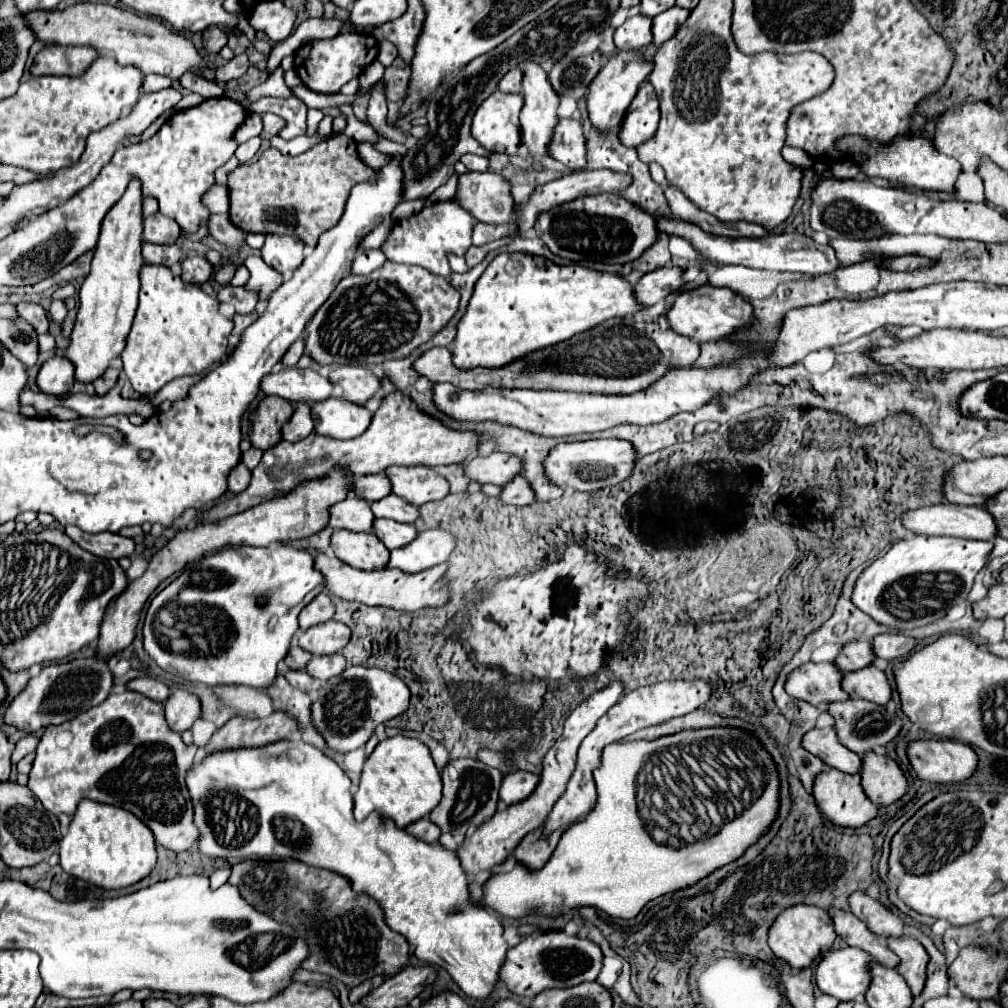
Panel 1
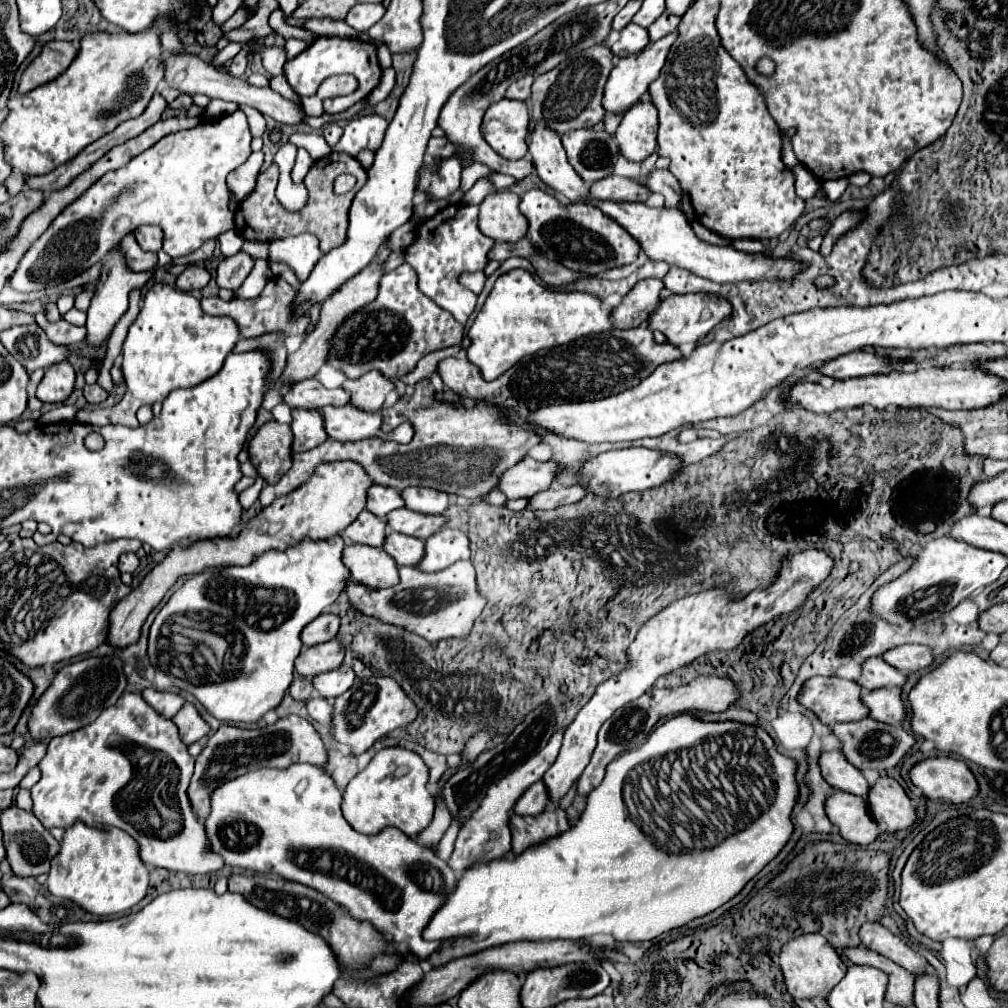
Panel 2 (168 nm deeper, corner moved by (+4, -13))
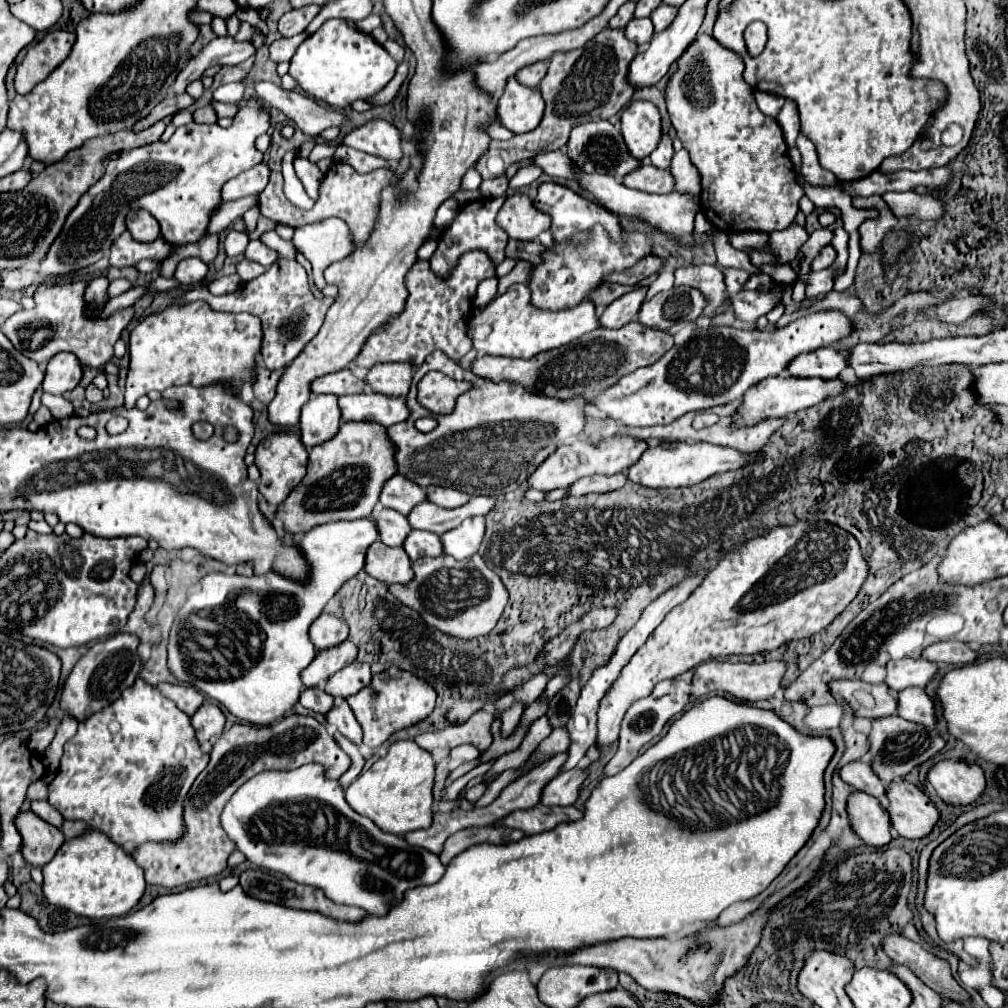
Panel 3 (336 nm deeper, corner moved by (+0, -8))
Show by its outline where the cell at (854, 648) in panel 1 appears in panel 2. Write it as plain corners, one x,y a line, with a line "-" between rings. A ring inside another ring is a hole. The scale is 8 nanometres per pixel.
870,657
862,665
862,677
858,679
858,685
864,691
874,691
874,689
892,687
892,685
902,687
906,679
908,679
906,673
888,665
886,661
882,661
882,657

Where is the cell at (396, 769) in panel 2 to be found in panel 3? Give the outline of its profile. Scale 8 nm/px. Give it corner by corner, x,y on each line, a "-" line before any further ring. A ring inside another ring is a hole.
398,740
390,744
386,756
378,758
354,784
346,790
346,802
360,816
370,818
380,830
404,836
432,824
432,786
434,786
434,758
428,750
412,740

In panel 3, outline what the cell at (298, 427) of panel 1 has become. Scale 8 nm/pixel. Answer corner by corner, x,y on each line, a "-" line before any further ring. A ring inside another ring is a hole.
322,394
312,396
300,414
300,440
310,450
330,438
340,430
340,410
338,396

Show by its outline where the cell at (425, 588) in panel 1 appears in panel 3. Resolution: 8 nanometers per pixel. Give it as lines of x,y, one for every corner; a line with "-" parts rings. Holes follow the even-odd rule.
480,554
466,560
454,560
450,556
420,558
412,562
412,570
414,580
408,584
390,584
388,592
408,608
416,610
428,626
448,636
470,640
486,636
502,616
508,592
498,574
486,566

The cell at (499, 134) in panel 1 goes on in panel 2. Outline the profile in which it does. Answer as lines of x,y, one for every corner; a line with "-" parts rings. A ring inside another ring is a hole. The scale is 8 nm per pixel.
504,97
488,107
482,121
482,135
498,155
506,159
522,159
528,151
528,121
528,103

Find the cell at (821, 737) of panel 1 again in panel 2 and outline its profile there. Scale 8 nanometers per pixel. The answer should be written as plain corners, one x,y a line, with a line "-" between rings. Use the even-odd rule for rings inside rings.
824,751
820,757
820,769
826,783
834,789
854,793
854,795
868,795
870,785
864,779
862,771
856,769
840,751

